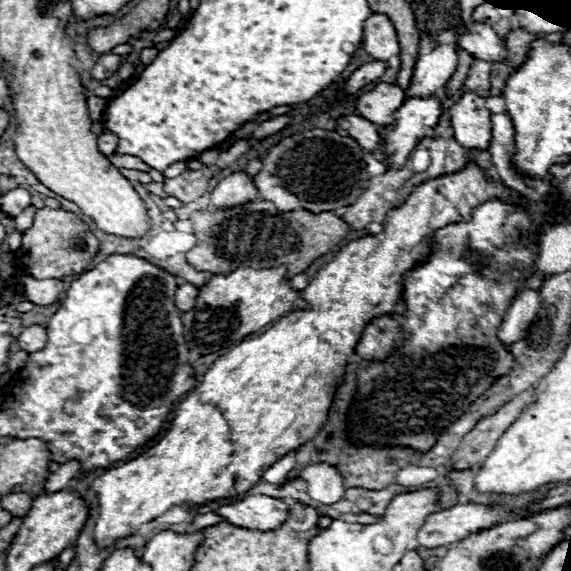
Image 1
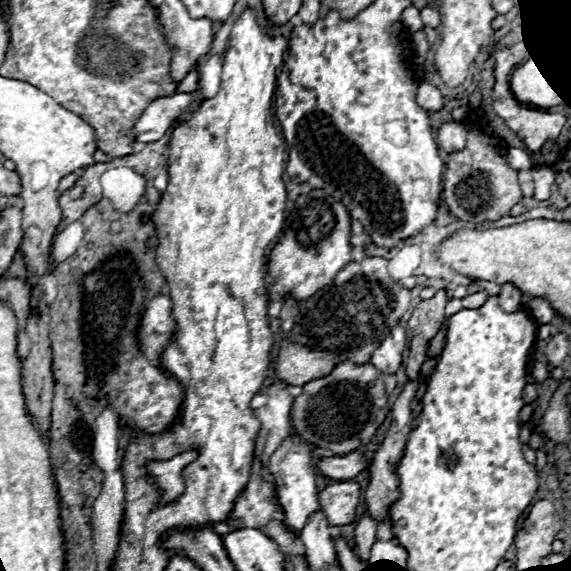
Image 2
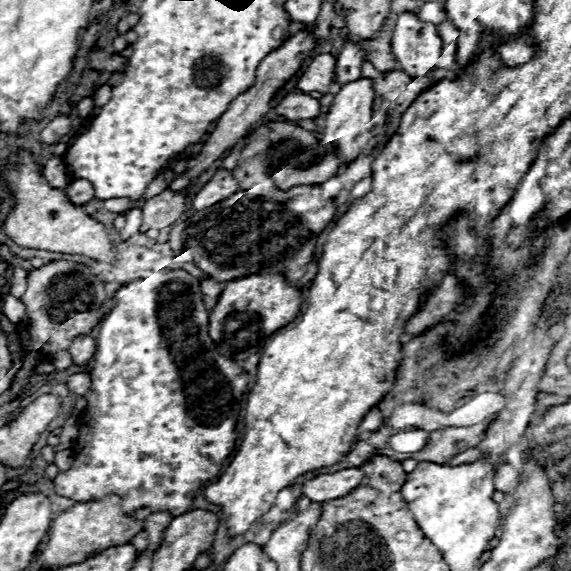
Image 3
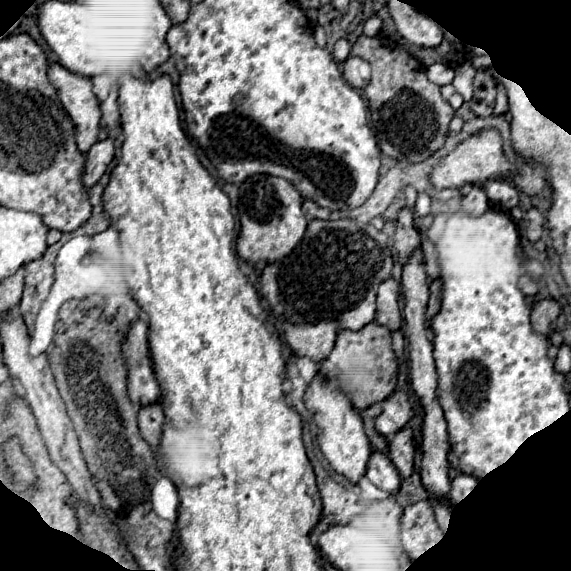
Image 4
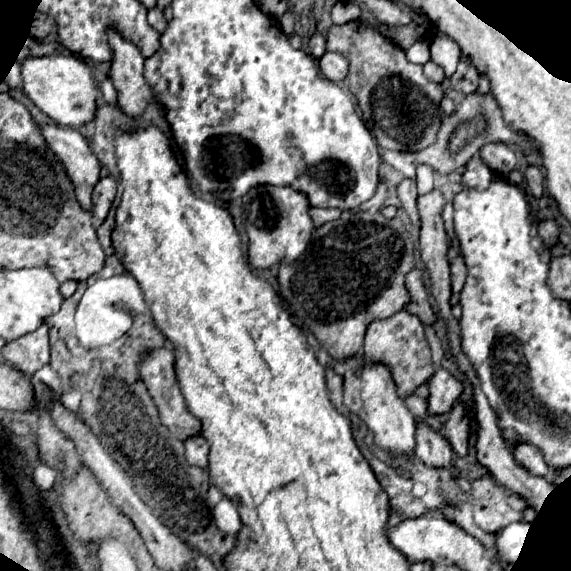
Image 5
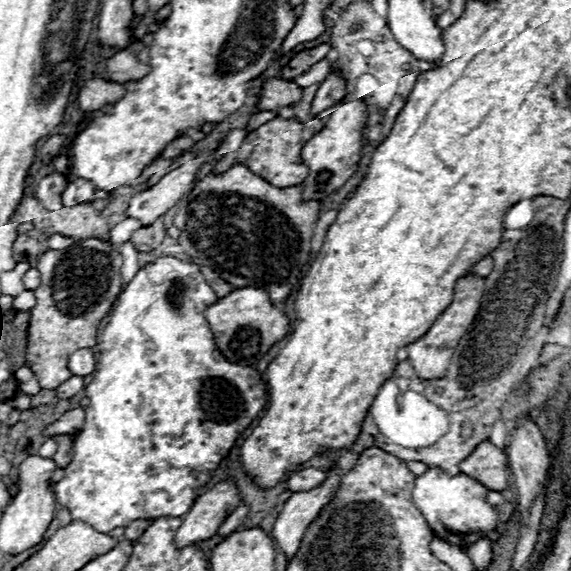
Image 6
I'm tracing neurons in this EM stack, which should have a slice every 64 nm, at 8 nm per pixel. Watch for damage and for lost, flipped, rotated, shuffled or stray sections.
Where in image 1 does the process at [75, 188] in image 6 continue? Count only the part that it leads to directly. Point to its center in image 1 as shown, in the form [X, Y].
[107, 143]

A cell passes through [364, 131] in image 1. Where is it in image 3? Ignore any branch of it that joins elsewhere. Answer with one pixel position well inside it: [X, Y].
[295, 107]

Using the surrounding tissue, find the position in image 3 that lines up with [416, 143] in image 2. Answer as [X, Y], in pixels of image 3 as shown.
[116, 353]

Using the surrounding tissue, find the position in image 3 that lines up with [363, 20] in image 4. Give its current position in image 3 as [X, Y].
[40, 384]

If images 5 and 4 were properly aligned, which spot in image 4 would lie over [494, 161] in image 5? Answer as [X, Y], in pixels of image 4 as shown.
[495, 194]

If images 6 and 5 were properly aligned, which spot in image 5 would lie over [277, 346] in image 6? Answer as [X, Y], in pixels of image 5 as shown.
[241, 237]

